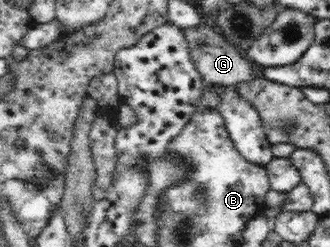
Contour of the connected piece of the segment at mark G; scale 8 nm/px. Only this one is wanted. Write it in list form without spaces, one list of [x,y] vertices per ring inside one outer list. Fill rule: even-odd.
[[[204,25],[203,28],[185,28],[183,31],[185,31],[185,39],[189,41],[189,48],[195,59],[197,71],[203,75],[208,84],[236,86],[243,82],[253,82],[259,76],[247,55],[238,46],[229,43],[221,32],[215,33],[207,25]]]

